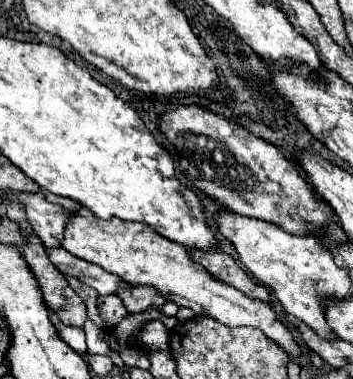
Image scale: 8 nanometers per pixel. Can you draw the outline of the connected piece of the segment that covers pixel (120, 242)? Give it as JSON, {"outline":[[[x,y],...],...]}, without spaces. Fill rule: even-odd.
{"outline":[[[74,215],[66,227],[66,235],[62,247],[84,259],[94,263],[130,285],[150,285],[164,299],[174,301],[180,307],[190,307],[198,315],[206,315],[216,319],[226,327],[256,327],[260,329],[272,343],[282,347],[290,361],[300,363],[302,347],[296,343],[288,327],[278,319],[276,311],[258,299],[246,297],[242,291],[214,279],[200,263],[190,257],[188,247],[178,247],[178,243],[170,243],[170,239],[162,239],[154,229],[144,223],[120,223],[94,219],[94,215]]]}

